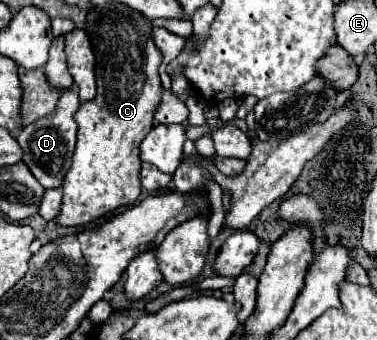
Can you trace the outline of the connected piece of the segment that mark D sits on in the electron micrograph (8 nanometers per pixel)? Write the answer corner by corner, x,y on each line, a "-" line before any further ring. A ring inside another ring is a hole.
66,90
66,92
62,92
52,114
36,120
34,124
30,124
18,132
16,140
24,152
22,162
30,168
34,178
38,178
38,182
44,188
60,188
66,172
70,170
72,154
74,154
74,146
76,146
76,130
78,130
74,112
78,110
78,106
80,106
78,94
74,90

